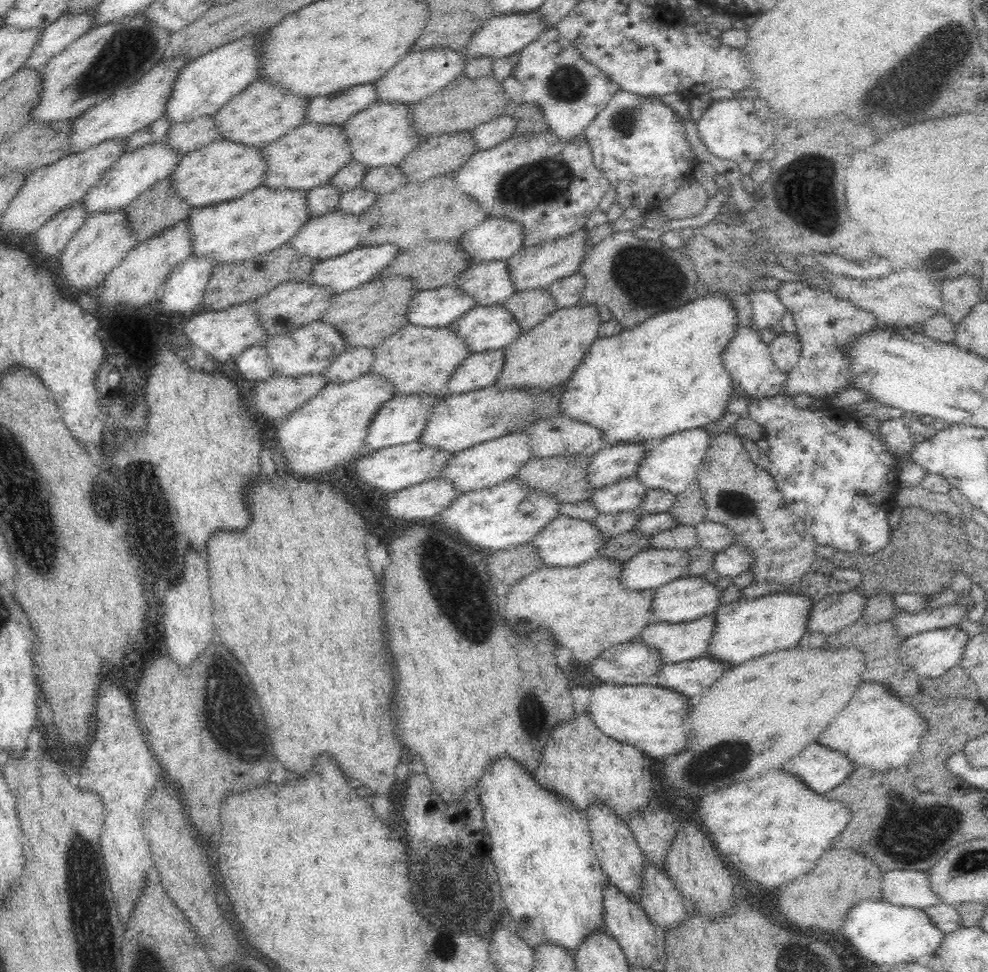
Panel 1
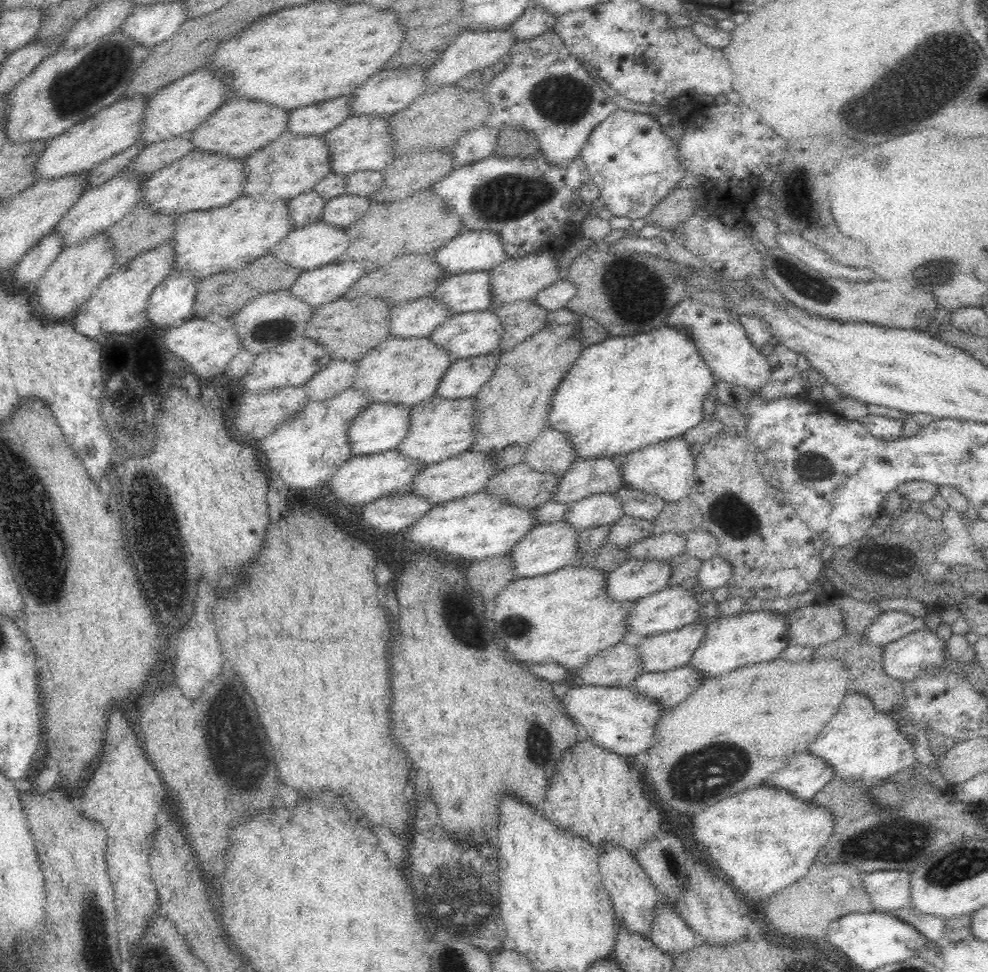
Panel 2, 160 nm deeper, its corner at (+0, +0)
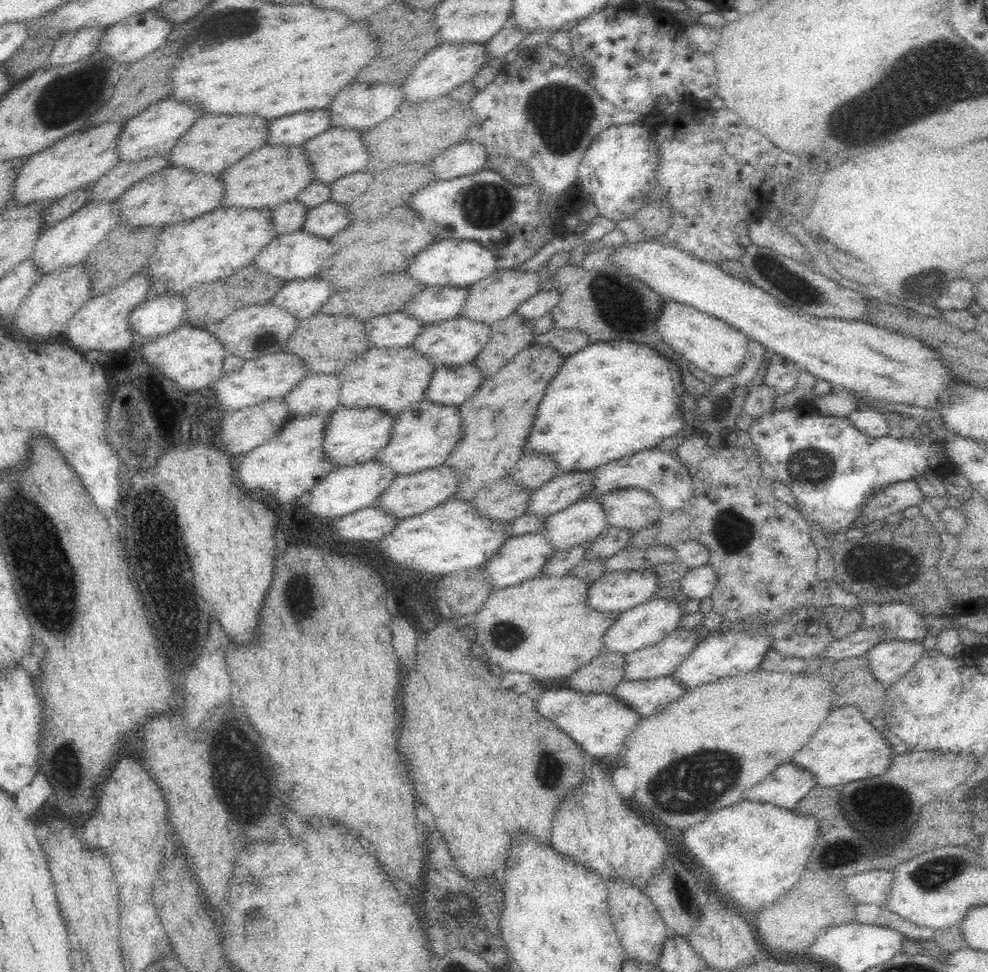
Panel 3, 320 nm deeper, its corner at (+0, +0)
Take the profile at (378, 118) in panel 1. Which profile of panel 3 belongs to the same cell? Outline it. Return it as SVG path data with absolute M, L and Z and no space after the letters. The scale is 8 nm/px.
M330 127L318 136L308 139L303 145L308 165L312 167L312 180L328 184L343 176L365 171L370 155L362 143L362 135L356 130Z

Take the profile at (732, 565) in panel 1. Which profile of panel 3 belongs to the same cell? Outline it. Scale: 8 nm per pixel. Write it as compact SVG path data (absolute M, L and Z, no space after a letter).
M710 563L696 568L691 568L682 576L677 585L681 588L681 597L688 596L688 600L701 601L712 595L712 589L716 586L717 574Z

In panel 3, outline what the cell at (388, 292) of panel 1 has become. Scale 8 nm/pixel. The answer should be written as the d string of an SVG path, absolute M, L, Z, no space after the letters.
M316 314L310 318L298 320L296 331L288 339L283 351L286 354L300 357L308 374L336 374L356 356L360 355L360 352L365 352L370 348L371 344L365 336L364 322L358 318Z

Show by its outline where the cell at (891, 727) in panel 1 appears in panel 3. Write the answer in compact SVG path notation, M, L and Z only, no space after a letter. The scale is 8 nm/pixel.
M845 706L844 708L838 708L838 710L832 710L828 714L826 722L818 728L818 732L810 738L810 742L792 758L792 762L798 768L804 768L804 770L814 774L815 786L838 788L856 780L864 780L864 778L872 778L884 774L894 756L890 746L891 744L882 737L882 734L874 728L870 721L866 722L858 707Z

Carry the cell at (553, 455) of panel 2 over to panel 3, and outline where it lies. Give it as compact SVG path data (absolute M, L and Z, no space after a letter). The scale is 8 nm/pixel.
M529 452L508 470L506 477L510 477L522 487L534 490L560 473L556 466L552 458Z

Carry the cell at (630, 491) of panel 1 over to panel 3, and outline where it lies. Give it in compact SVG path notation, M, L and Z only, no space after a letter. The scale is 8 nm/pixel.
M598 500L576 501L544 521L544 535L554 550L591 541L606 528L604 509Z

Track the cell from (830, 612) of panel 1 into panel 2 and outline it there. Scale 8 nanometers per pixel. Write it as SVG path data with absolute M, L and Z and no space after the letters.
M808 605L785 614L788 644L815 649L844 634L844 617L836 605Z

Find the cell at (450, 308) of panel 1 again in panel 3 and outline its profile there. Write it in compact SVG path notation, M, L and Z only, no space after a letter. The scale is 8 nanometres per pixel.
M396 311L376 316L364 323L365 336L370 338L371 348L406 348L424 331L422 321Z

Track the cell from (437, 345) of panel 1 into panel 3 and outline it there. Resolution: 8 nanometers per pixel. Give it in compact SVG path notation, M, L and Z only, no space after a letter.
M412 346L370 348L338 372L341 383L340 404L346 408L378 408L387 413L398 413L423 399L435 367L430 359L415 354Z

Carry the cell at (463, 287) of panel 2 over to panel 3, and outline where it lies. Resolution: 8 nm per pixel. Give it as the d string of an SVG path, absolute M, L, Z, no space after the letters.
M424 287L400 308L402 313L422 321L425 326L460 317L469 287Z

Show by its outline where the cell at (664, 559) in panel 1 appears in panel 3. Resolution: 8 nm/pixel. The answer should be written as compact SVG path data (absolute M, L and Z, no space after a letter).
M653 568L604 572L588 588L586 603L598 613L621 613L655 596L658 580Z

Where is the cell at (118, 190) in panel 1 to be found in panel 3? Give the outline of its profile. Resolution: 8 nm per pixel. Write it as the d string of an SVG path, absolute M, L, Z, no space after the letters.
M116 199L88 203L73 212L68 218L62 219L58 224L40 233L32 248L30 261L40 269L41 276L82 263L106 238L106 235L116 228L117 224Z

